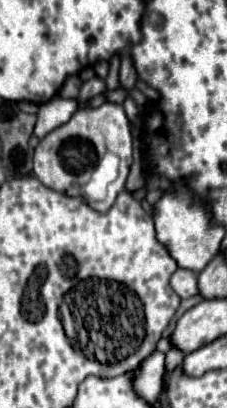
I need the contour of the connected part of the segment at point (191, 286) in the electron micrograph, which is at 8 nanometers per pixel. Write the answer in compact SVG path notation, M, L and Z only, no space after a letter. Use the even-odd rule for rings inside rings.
M177 269L171 277L171 287L173 291L181 297L181 299L187 299L187 297L193 297L199 293L199 287L197 287L197 273L195 271L189 271L189 269Z

